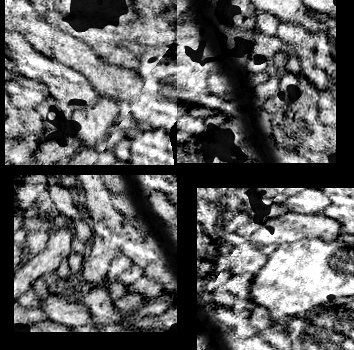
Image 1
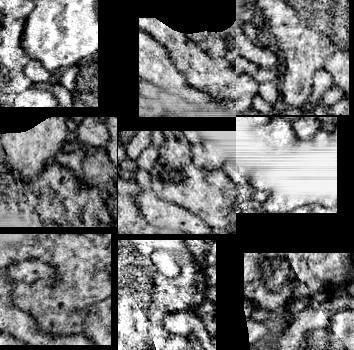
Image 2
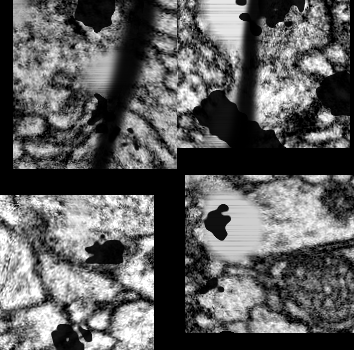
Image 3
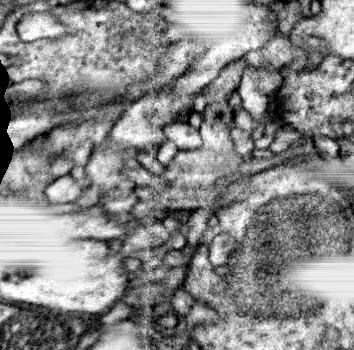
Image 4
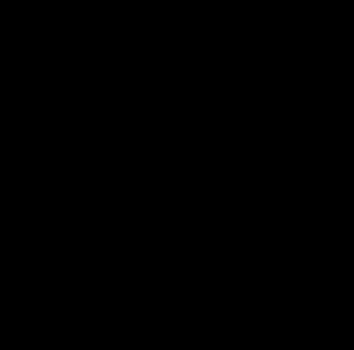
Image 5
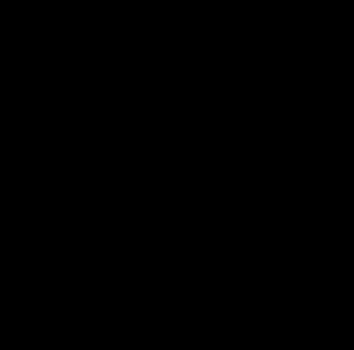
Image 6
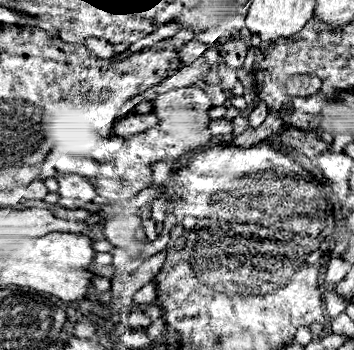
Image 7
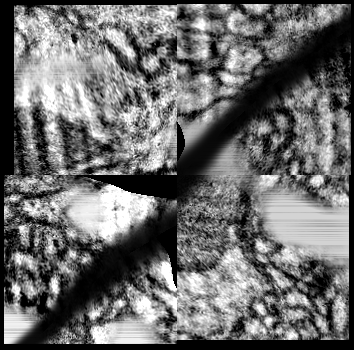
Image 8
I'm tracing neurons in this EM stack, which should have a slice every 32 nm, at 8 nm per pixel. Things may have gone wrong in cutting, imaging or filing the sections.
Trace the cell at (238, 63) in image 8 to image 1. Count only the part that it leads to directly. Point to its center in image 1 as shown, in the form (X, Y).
(93, 125)

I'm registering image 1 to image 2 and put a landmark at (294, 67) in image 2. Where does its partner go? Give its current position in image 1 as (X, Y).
(99, 243)

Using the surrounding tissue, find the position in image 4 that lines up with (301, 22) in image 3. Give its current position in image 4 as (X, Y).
(216, 275)

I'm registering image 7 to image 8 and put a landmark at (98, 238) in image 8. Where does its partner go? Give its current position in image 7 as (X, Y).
(267, 38)

